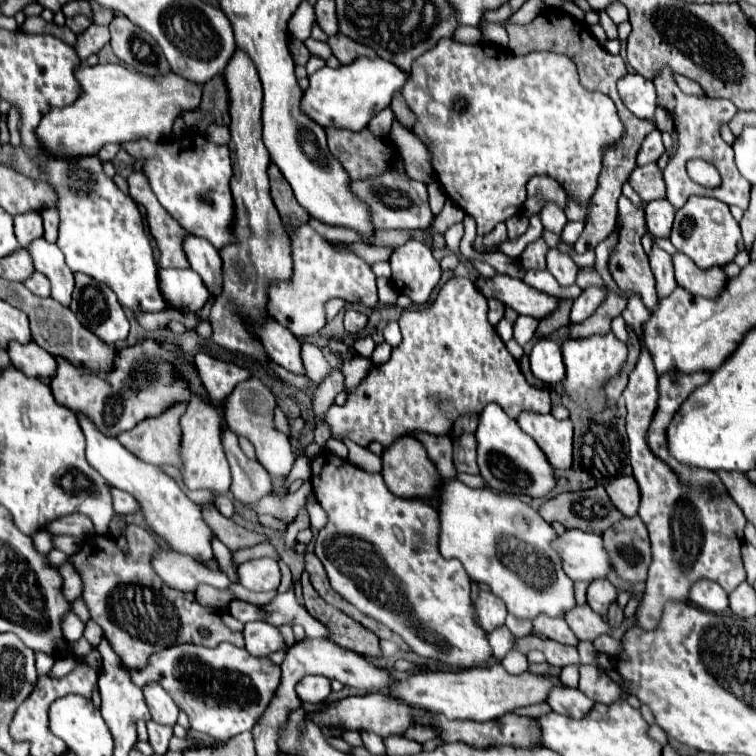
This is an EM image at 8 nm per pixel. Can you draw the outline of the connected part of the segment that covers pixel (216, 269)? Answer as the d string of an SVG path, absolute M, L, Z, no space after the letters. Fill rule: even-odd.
M186 235L182 249L190 267L204 279L204 285L210 287L212 295L218 295L222 287L222 261L218 249L208 239L196 235Z

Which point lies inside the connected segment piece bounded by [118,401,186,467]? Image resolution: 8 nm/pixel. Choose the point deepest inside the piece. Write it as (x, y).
(155, 440)

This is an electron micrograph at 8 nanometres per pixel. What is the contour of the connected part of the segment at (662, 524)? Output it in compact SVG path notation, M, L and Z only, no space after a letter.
M644 345L622 397L628 409L626 431L630 439L630 463L642 495L638 515L648 527L652 541L652 565L636 609L634 627L650 631L656 629L668 601L690 603L690 589L696 581L716 581L730 593L746 579L740 559L740 535L746 517L730 495L712 495L710 491L692 491L690 487L684 487L676 479L676 473L668 469L668 465L660 463L652 451L648 451L648 445L644 443L644 431L652 419L652 411L656 411L658 375L652 367L652 359L648 359L648 351L644 351Z

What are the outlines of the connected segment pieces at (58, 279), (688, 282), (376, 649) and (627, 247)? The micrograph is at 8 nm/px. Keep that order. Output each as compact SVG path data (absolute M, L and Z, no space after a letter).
M36 239L28 251L32 255L34 269L44 273L52 285L50 297L56 299L60 305L70 307L74 291L74 275L66 265L58 245L48 243L46 239Z
M676 251L672 255L672 263L674 263L678 285L688 289L692 295L712 297L726 283L726 275L720 267L700 269L688 257L684 257L684 253L680 253L680 251Z
M302 573L302 589L304 589L304 597L312 597L312 607L310 615L320 619L330 631L332 635L336 635L336 639L332 639L336 645L362 653L364 657L378 657L380 655L380 645L378 645L378 637L368 631L366 627L362 627L360 623L356 623L354 619L350 619L348 615L344 615L340 609L328 605L310 585L308 573Z
M622 195L618 199L618 231L616 231L616 247L610 253L610 261L608 261L608 269L612 273L612 277L616 279L616 283L626 291L632 293L636 291L644 303L648 303L648 309L654 311L658 307L658 297L656 297L656 289L654 289L654 275L650 271L648 265L648 255L642 249L642 233L646 233L646 223L644 223L644 209L642 207L632 207L632 203Z

